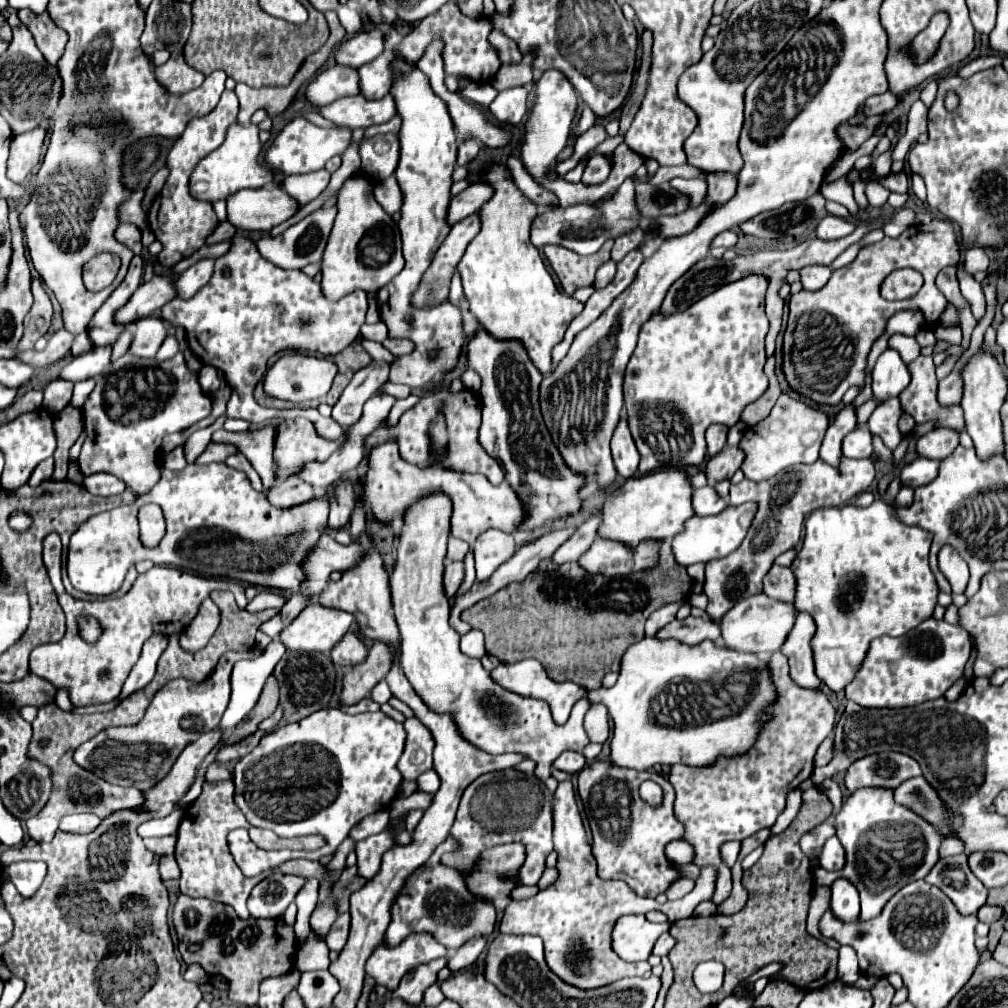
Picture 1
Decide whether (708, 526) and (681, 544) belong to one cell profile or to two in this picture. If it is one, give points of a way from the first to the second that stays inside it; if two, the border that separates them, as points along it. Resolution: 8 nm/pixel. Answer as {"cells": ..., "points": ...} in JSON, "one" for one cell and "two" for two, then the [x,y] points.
{"cells":"one","points":[[697,541]]}

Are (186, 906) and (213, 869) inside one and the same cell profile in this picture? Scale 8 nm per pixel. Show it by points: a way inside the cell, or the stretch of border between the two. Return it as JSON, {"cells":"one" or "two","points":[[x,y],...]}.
{"cells":"two","points":[[180,892],[188,895],[188,897],[206,898],[211,899],[213,902],[225,903],[233,907],[233,910],[240,916],[240,919],[245,919]]}

